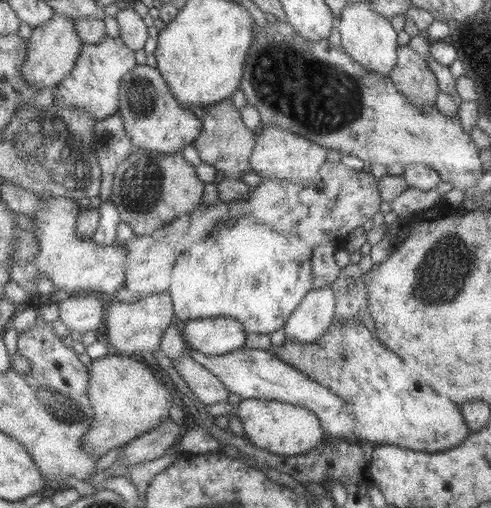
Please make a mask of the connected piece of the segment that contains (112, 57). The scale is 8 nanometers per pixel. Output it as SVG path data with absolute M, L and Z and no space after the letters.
M106 35L106 40L100 42L100 44L88 45L84 43L83 51L80 52L74 70L67 79L52 88L53 104L58 109L61 107L66 109L70 106L84 109L97 122L113 116L121 110L118 91L122 78L137 66L135 54L124 45L120 36L113 38Z

